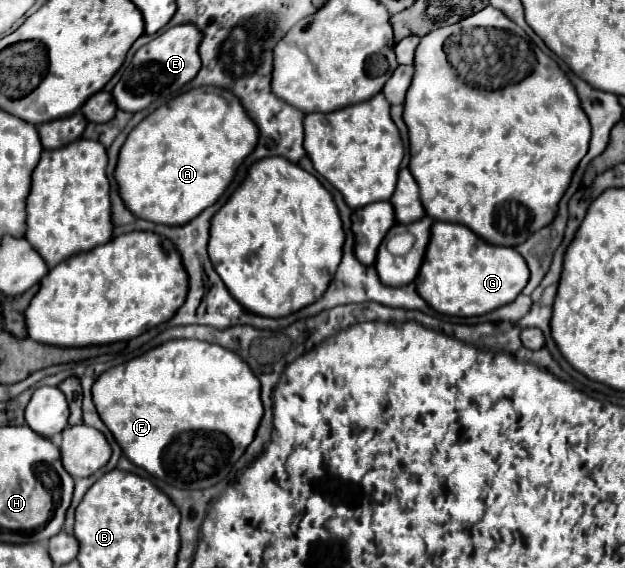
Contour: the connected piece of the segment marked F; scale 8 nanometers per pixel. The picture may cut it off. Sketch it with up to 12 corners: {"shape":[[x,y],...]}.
{"shape":[[167,341],[93,383],[123,455],[177,489],[227,477],[259,381]]}

